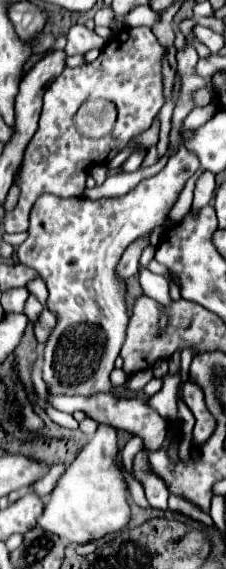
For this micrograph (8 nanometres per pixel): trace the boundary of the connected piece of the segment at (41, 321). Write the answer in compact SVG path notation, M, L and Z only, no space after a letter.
M42 310L42 314L40 314L38 320L34 322L34 336L36 336L40 342L44 342L46 336L50 334L50 330L54 328L54 324L56 324L54 314L48 312L48 310Z

